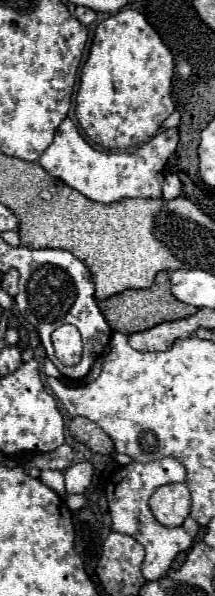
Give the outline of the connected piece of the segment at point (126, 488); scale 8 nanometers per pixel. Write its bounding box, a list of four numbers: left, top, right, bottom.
[108,458,194,580]

